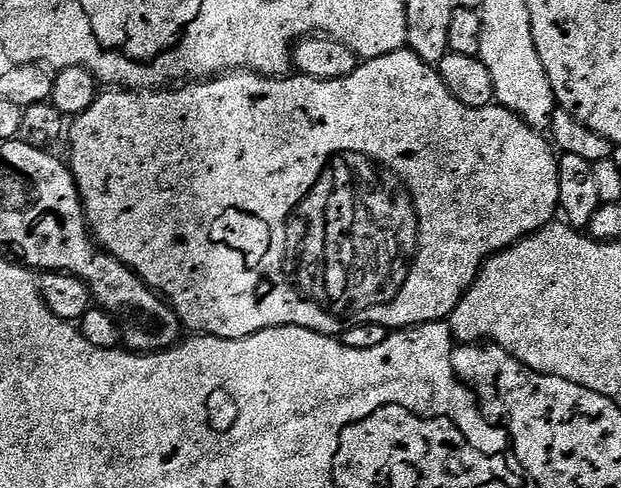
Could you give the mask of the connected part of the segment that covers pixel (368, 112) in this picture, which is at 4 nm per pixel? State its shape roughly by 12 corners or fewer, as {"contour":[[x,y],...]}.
{"contour":[[409,50],[106,90],[93,239],[187,329],[444,320],[553,143]]}

